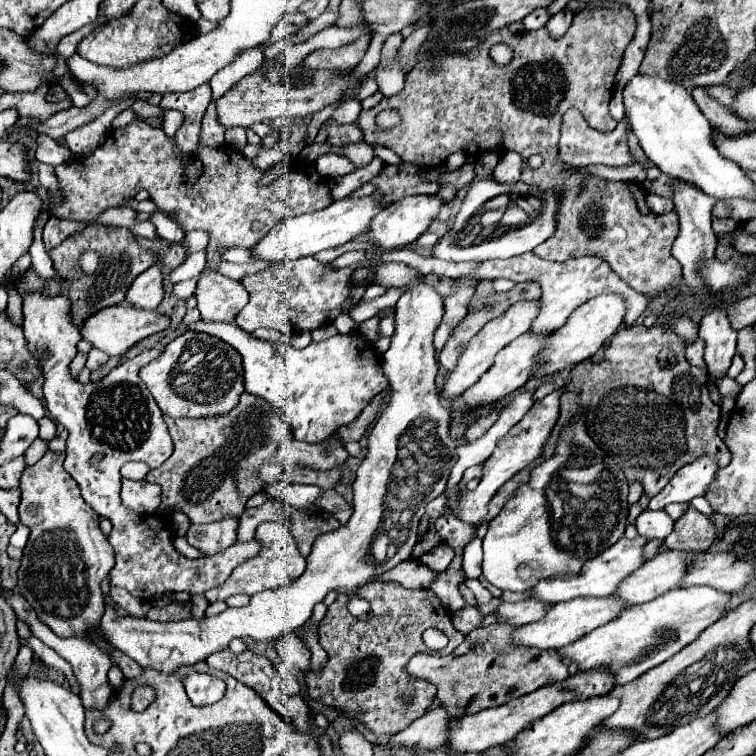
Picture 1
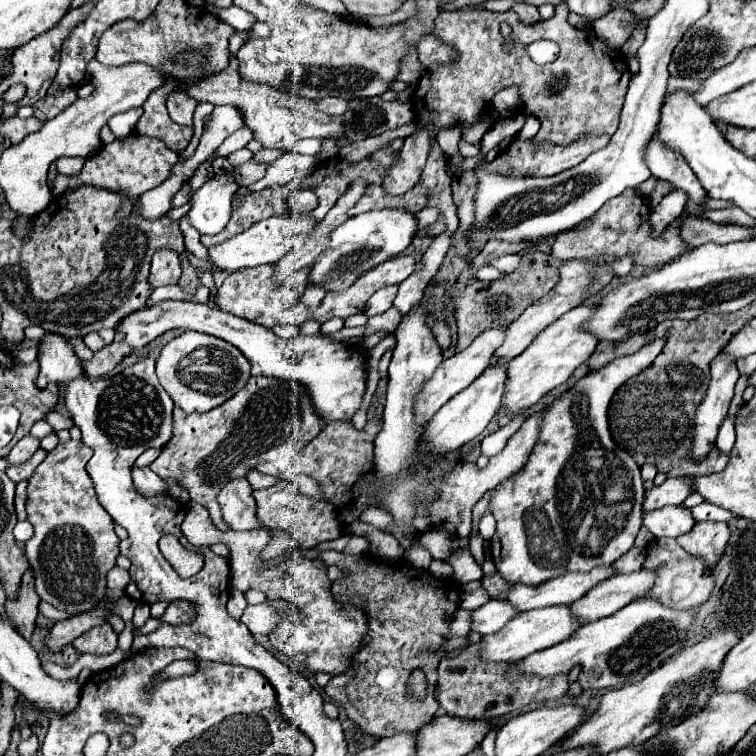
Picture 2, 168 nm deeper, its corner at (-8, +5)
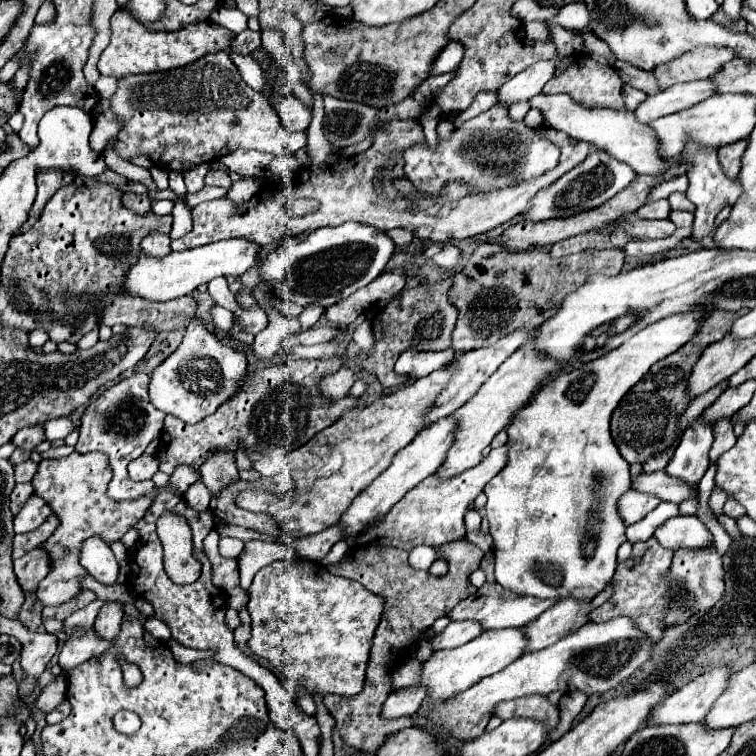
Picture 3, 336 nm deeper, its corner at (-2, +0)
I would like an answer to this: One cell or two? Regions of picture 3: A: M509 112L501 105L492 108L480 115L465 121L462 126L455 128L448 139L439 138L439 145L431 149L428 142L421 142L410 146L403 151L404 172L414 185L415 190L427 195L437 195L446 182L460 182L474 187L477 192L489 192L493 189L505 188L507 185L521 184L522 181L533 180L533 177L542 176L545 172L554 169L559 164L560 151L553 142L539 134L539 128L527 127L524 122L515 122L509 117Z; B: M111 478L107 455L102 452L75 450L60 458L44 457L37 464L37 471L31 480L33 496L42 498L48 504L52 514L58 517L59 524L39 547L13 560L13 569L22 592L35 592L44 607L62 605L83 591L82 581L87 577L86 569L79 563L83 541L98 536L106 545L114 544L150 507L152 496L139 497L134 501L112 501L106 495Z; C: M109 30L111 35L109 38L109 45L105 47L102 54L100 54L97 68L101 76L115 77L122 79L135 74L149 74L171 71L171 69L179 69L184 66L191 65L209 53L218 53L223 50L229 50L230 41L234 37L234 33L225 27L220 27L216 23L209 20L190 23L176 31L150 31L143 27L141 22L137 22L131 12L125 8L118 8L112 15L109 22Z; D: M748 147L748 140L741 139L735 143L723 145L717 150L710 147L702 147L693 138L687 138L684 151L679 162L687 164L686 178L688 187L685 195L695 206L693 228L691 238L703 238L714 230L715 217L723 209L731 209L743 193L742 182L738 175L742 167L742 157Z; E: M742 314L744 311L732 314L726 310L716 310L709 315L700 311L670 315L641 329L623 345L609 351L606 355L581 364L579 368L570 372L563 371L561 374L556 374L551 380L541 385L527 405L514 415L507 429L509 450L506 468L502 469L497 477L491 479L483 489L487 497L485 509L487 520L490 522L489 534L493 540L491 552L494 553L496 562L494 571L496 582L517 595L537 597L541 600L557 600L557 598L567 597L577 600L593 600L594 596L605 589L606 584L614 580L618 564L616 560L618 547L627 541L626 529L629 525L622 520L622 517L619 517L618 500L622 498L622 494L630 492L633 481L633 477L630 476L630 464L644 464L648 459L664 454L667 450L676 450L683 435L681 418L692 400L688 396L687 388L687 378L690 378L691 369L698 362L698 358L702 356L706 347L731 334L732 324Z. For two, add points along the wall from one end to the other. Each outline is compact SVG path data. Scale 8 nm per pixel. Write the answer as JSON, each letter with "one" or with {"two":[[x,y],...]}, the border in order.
{"A":"one","B":{"two":[[38,547],[48,555],[50,566],[48,572],[39,581],[35,591]]},"C":"one","D":{"two":[[717,150],[716,155],[721,169],[727,176],[737,178]]},"E":{"two":[[708,315],[687,342],[660,358],[613,409],[609,424],[611,439],[629,464]]}}

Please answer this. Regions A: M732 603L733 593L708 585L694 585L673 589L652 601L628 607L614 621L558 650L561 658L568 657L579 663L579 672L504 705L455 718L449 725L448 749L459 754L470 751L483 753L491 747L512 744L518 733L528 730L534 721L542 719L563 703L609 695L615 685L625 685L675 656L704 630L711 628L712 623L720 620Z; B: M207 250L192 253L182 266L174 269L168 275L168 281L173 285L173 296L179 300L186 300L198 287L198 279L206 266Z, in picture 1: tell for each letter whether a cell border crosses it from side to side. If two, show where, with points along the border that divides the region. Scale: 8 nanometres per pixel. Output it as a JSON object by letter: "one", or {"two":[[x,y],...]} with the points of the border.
{"A":{"two":[[579,671],[597,666],[606,667],[612,673],[615,684]]},"B":{"two":[[201,272],[181,280],[173,286]]}}

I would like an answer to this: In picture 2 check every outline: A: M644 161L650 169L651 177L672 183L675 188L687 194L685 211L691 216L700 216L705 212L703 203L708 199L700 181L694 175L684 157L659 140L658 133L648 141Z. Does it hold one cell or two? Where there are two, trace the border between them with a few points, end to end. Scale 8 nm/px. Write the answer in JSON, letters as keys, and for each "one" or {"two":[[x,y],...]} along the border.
{"A":"one"}

